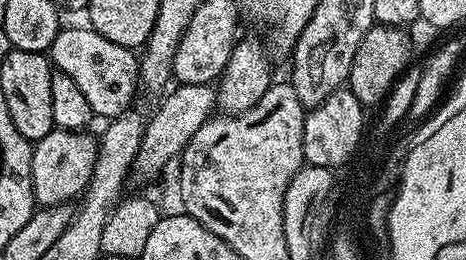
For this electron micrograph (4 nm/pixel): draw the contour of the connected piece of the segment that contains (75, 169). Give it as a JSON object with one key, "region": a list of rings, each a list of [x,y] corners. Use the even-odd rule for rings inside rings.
{"region":[[[63,128],[44,134],[34,145],[32,154],[32,186],[39,205],[51,208],[81,197],[92,178],[98,157],[98,141],[89,131],[69,132]]]}

